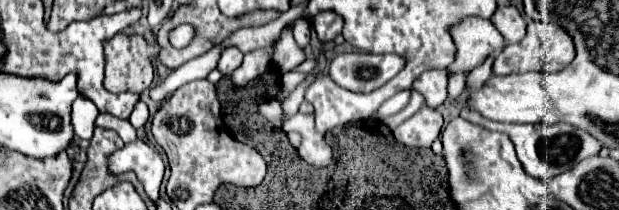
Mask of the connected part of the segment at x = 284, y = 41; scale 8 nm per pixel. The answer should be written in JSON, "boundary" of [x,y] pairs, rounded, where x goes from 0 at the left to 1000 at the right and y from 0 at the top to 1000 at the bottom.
{"boundary":[[[456,152],[443,238],[443,305],[456,333],[472,333],[485,295],[491,295],[491,276],[491,238],[481,229],[478,190],[472,181],[472,152]]]}

